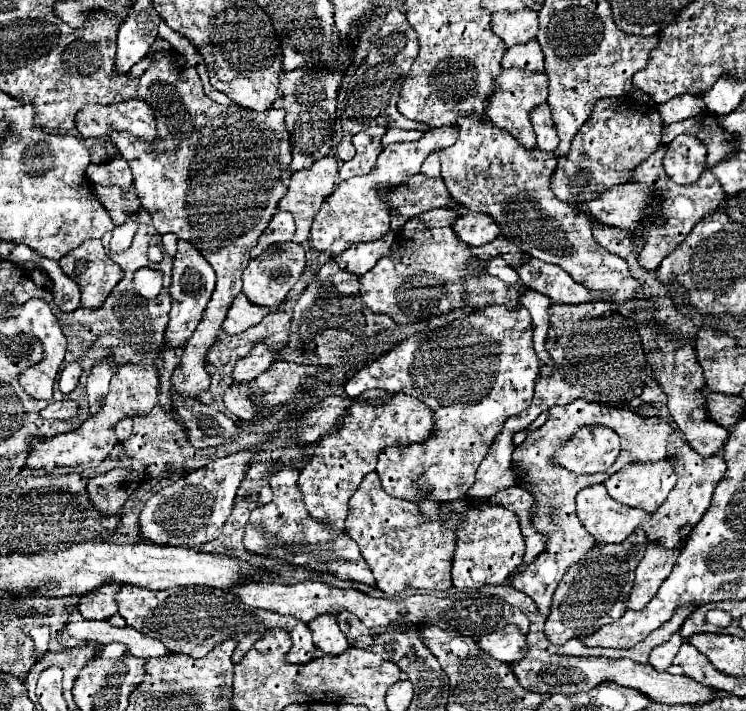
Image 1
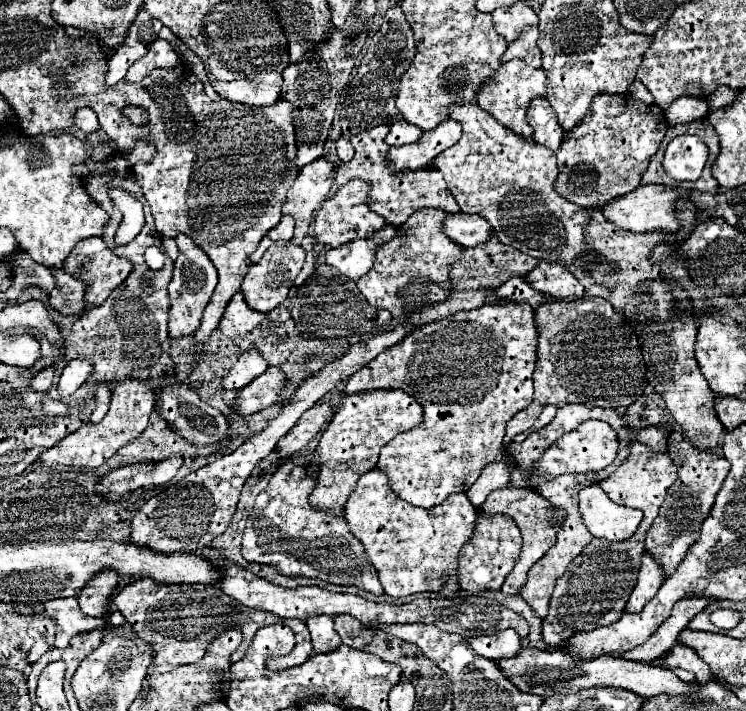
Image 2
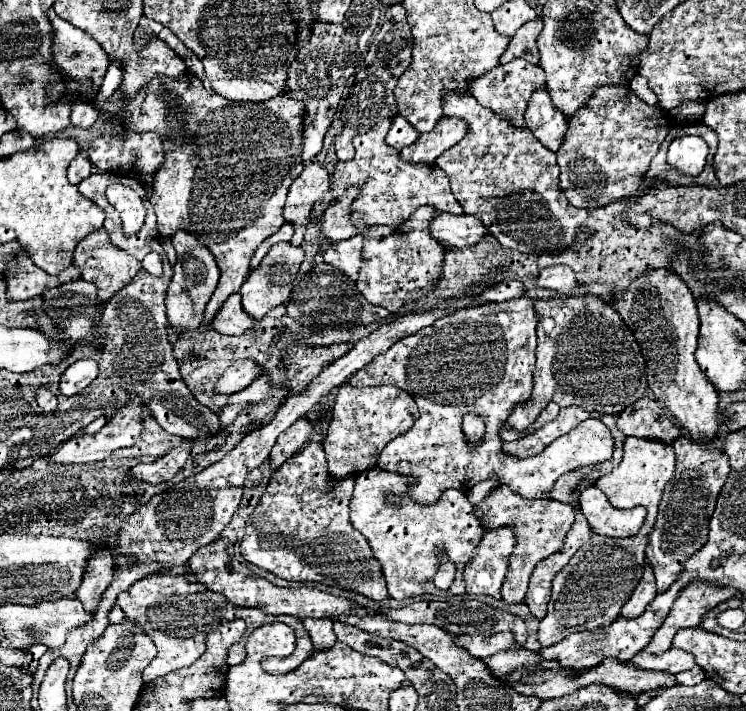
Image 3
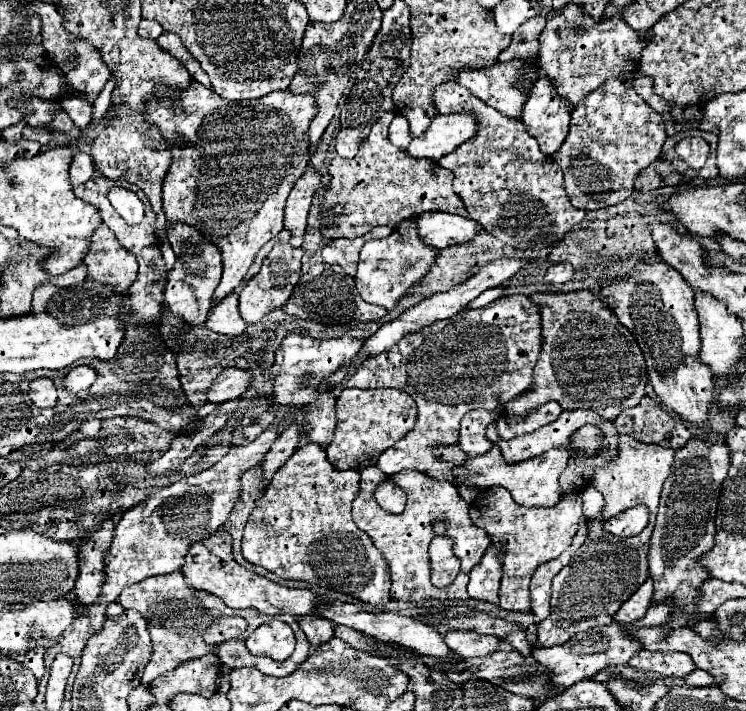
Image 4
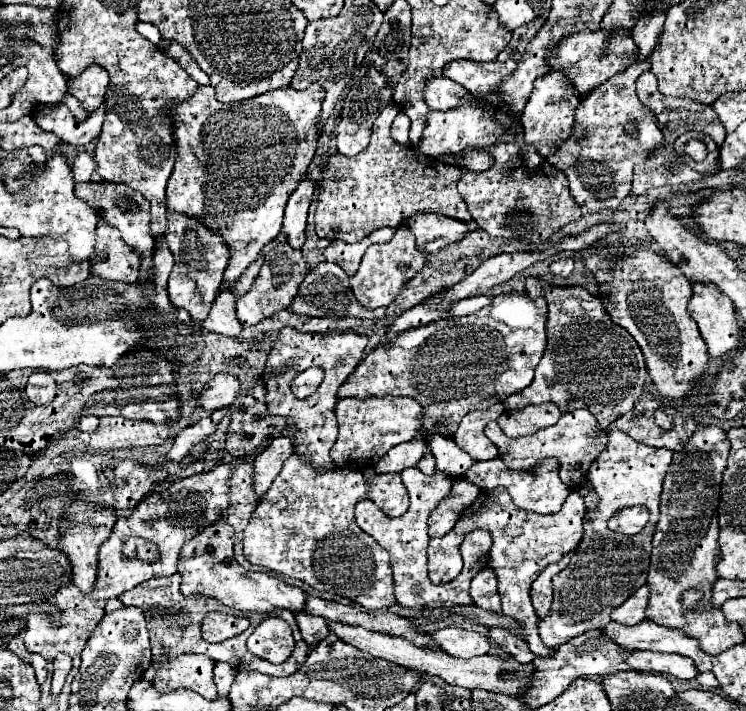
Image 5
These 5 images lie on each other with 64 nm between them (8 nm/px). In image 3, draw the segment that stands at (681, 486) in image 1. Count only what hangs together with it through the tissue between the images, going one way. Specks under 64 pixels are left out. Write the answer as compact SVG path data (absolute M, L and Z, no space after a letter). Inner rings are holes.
M678 438L672 446L676 452L676 476L674 476L676 486L664 490L658 510L658 520L650 534L648 550L646 550L648 564L652 566L656 576L658 594L670 588L680 578L684 570L684 562L706 544L708 522L712 518L720 488L730 472L730 462L724 450L700 448L688 438ZM692 474L698 474L698 478L690 478Z

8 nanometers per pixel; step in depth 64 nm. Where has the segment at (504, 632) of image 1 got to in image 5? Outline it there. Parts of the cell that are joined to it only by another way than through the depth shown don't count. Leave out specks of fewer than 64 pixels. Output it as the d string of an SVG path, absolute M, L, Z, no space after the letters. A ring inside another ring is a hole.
M448 626L430 634L434 644L454 658L474 658L490 652L490 642L484 634Z

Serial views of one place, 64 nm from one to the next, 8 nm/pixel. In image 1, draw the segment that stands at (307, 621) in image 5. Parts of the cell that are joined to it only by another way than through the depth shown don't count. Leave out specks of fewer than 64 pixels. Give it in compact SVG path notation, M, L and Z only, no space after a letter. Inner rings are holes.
M326 616L314 618L314 622L308 622L308 628L314 638L314 646L326 654L340 654L348 648L348 640L338 628L336 616Z

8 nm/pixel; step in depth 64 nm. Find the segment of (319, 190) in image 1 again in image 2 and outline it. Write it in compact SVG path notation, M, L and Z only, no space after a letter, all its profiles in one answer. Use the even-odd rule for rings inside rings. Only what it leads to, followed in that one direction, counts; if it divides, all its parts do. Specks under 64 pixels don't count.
M319 158L306 164L290 186L282 214L290 214L296 220L296 234L292 238L294 244L300 244L300 240L306 236L314 210L328 198L332 182L334 166L326 159Z

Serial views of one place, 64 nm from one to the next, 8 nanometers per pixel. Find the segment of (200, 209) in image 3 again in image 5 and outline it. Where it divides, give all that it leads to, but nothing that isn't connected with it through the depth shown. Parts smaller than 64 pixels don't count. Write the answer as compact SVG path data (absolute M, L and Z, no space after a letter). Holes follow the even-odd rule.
M310 84L306 90L282 88L260 94L258 98L248 98L246 102L222 104L216 100L212 86L200 86L190 100L174 104L178 160L168 180L166 204L168 210L202 220L212 232L226 240L232 256L224 274L224 288L236 282L246 266L258 258L260 250L278 236L288 196L296 190L316 154L320 136L318 118L322 116L324 98L324 88L320 84Z

